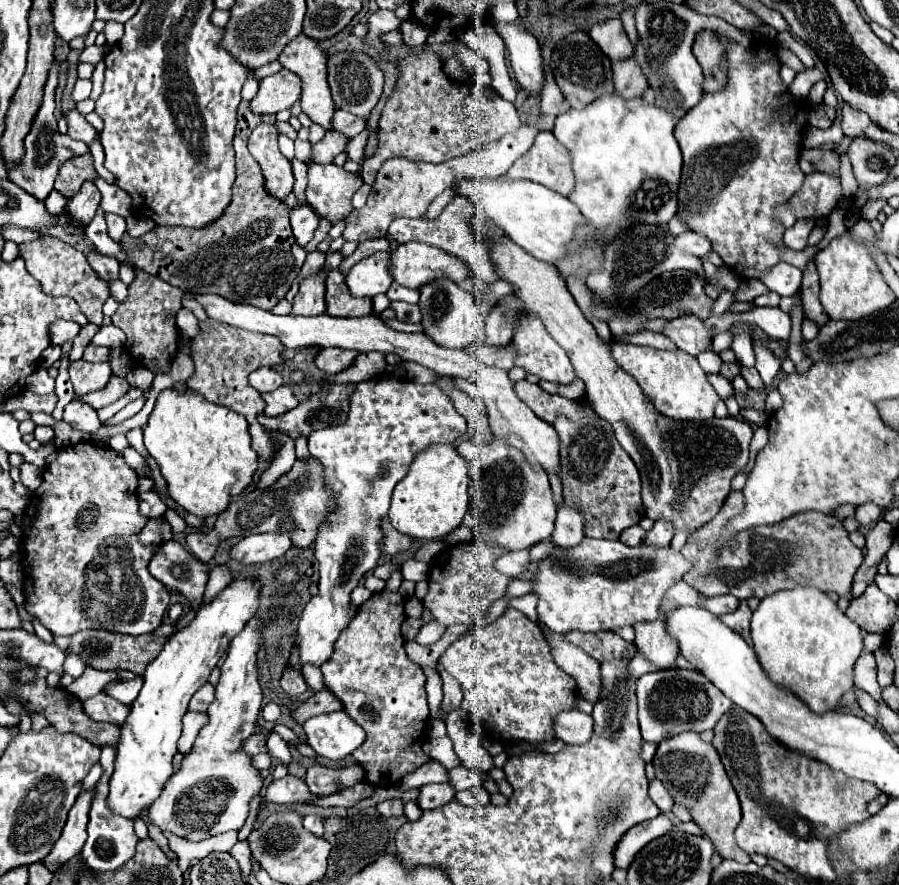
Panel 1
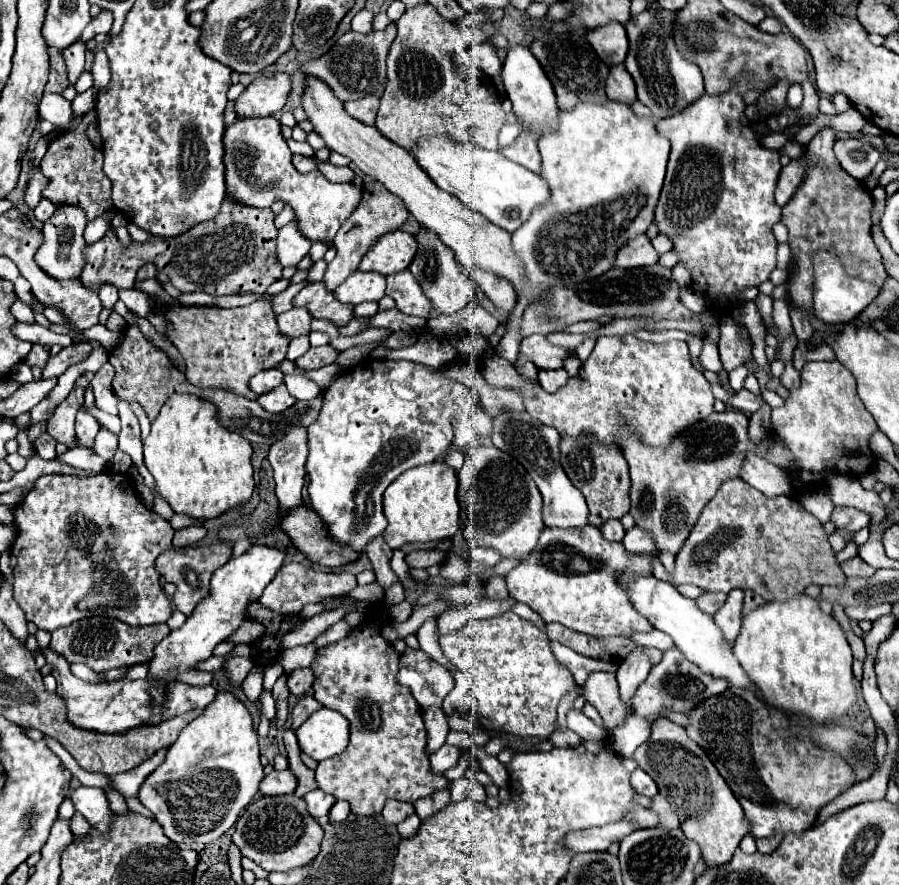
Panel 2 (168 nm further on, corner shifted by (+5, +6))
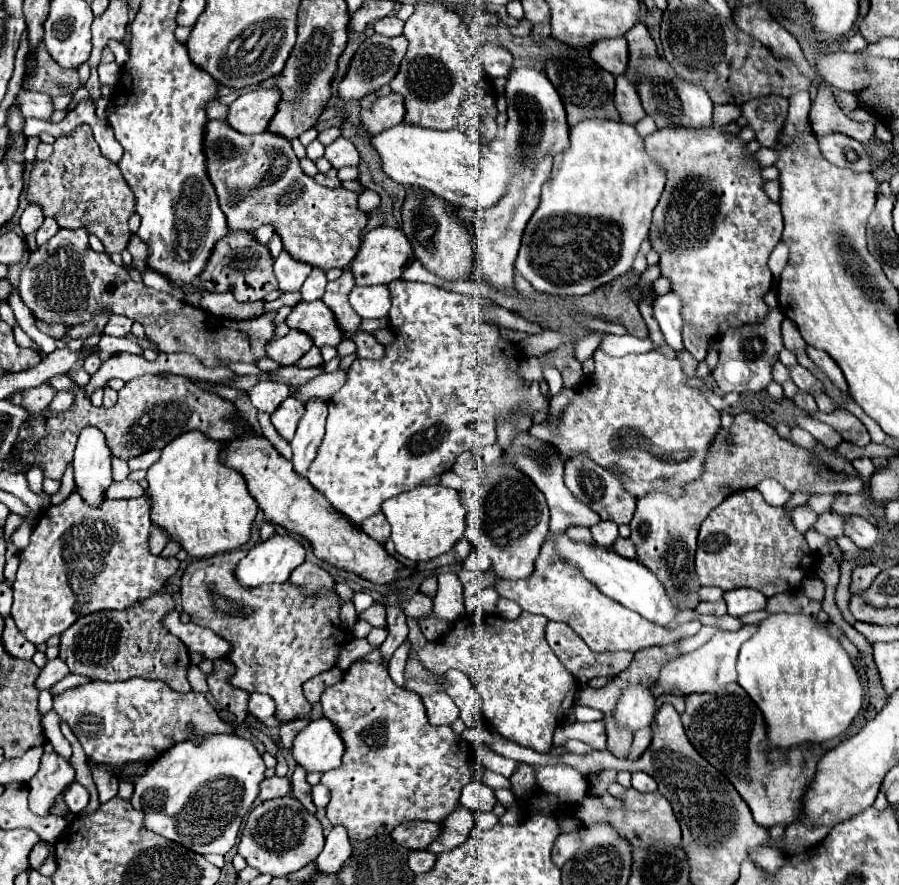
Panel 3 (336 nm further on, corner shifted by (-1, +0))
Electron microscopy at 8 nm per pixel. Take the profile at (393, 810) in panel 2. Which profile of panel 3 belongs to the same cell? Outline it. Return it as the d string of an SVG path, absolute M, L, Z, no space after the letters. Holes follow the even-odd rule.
M408 821L398 825L390 837L396 839L404 849L416 851L416 849L428 849L428 845L440 835L442 823L432 821Z

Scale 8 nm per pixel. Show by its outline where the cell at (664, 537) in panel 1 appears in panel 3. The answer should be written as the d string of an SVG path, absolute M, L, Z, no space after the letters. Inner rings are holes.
M618 537L616 539L616 545L612 547L618 555L622 555L622 557L628 557L628 559L634 559L636 557L636 549L634 549L634 543L630 541L630 539L622 539L622 537Z

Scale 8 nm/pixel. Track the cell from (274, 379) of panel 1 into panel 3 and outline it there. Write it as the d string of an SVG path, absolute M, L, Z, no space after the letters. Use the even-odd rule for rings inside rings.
M260 381L248 395L250 395L250 401L256 407L256 411L272 415L282 405L282 401L290 395L290 389L280 383Z

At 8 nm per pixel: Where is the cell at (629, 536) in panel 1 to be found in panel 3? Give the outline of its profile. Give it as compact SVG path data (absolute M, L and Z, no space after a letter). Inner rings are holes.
M600 521L600 525L594 525L590 529L594 543L602 547L612 547L614 541L618 539L618 525L614 521Z

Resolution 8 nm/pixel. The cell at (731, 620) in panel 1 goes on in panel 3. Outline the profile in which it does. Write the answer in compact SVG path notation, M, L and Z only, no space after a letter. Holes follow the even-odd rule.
M734 589L724 593L724 601L728 605L728 613L740 617L750 611L760 611L766 607L766 597L756 589Z

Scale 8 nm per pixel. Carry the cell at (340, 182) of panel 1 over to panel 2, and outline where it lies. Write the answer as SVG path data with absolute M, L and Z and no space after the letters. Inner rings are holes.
M274 117L240 119L238 123L228 125L224 145L228 195L252 207L270 207L278 199L286 201L296 211L296 221L302 233L312 241L332 243L340 225L360 203L362 189L352 183L330 183L320 171L300 175L292 165L293 154L280 133L278 119Z

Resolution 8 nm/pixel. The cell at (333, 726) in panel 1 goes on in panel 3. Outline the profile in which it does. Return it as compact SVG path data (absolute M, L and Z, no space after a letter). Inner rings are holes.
M328 719L310 721L294 739L292 757L306 773L326 773L342 763L344 743Z

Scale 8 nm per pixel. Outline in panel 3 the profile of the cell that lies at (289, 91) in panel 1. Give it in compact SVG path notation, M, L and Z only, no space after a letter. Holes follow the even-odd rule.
M256 89L244 93L228 107L226 123L238 133L262 133L274 117L278 101L280 93L276 93L276 89Z

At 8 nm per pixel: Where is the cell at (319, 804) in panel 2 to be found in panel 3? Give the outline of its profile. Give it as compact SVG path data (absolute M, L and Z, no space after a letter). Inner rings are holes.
M322 783L314 785L310 795L312 795L312 801L314 801L314 805L316 805L318 809L324 809L324 807L328 805L328 801L330 801L330 793L328 793L328 789L326 789Z

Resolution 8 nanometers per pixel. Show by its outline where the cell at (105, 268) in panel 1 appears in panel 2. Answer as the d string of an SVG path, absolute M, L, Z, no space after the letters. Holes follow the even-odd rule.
M102 283L98 295L100 295L104 307L114 307L114 303L118 301L118 289L112 283Z

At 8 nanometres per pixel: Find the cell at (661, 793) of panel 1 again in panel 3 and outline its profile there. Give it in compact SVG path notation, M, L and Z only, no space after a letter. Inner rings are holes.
M634 771L632 773L632 787L640 793L652 793L652 791L656 791L656 781L644 771Z

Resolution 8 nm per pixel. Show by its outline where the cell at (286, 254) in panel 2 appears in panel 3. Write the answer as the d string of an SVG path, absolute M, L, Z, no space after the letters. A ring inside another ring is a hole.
M286 251L280 253L280 257L274 261L274 275L280 283L282 293L294 293L300 291L302 283L310 275L312 267L302 265L300 261L294 261Z

